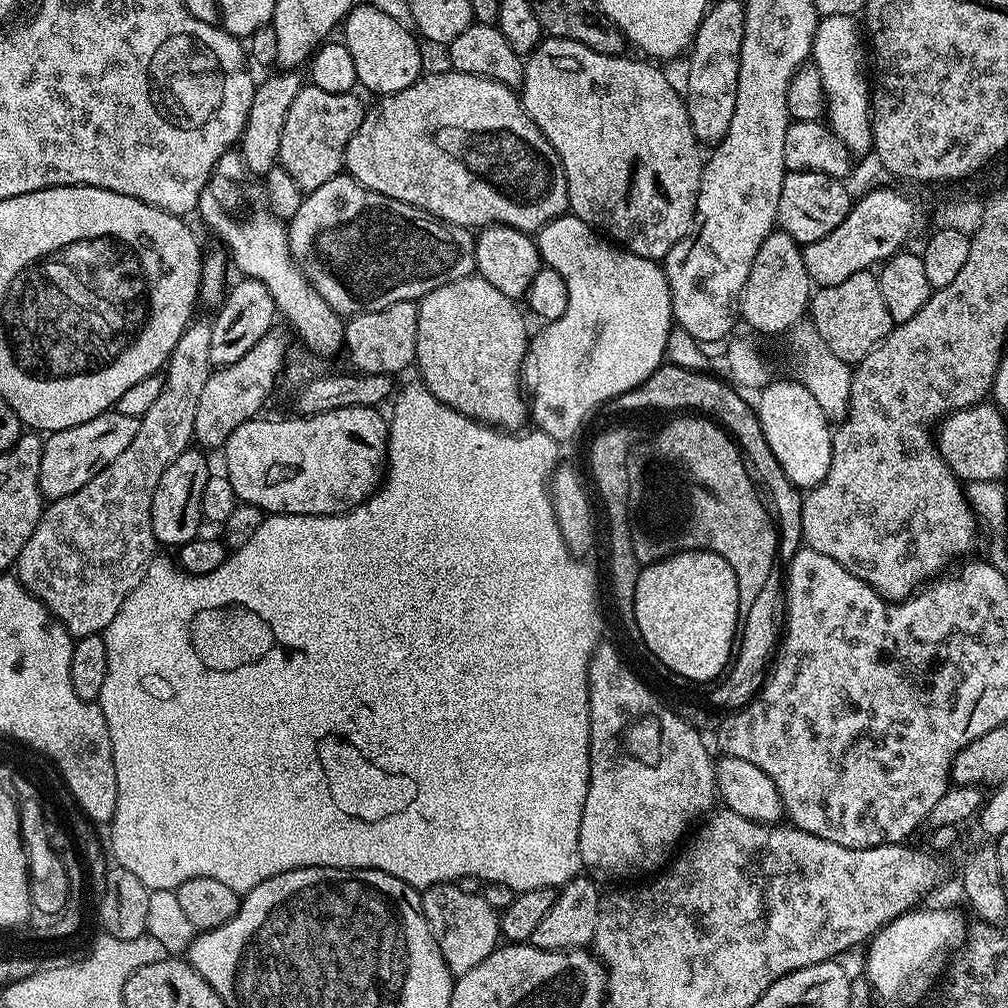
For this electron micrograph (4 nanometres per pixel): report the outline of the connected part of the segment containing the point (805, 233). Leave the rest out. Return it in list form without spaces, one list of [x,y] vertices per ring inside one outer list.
[[[785,171],[776,215],[779,227],[795,238],[801,246],[818,242],[818,238],[826,238],[830,230],[842,226],[854,203],[854,196],[848,193],[844,183],[843,179],[828,176],[824,172]]]

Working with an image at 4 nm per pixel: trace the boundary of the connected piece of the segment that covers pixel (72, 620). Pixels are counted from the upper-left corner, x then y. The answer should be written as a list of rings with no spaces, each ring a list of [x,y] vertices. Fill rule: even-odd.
[[[207,319],[199,320],[189,324],[182,338],[178,338],[178,346],[174,346],[162,376],[162,390],[154,406],[150,406],[150,410],[146,410],[146,414],[140,417],[134,442],[130,442],[130,446],[126,446],[126,450],[122,450],[122,454],[118,454],[110,466],[90,478],[82,490],[74,490],[74,494],[66,494],[66,498],[51,501],[40,515],[34,534],[30,534],[26,546],[22,546],[16,559],[16,579],[27,592],[34,594],[52,611],[52,615],[73,638],[101,635],[110,626],[110,622],[114,622],[114,614],[118,614],[122,602],[126,602],[154,559],[152,551],[157,551],[158,548],[152,533],[154,490],[168,463],[178,458],[178,454],[185,452],[193,443],[198,398],[206,386],[206,378],[214,371],[210,362],[212,325]]]

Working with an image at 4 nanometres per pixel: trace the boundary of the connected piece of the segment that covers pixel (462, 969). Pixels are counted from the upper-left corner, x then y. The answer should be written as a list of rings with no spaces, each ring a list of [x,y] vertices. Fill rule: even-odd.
[[[459,883],[435,884],[423,889],[424,917],[432,931],[434,942],[452,971],[453,977],[474,970],[482,958],[486,958],[501,943],[500,918],[497,909],[492,909],[480,896],[467,892]]]

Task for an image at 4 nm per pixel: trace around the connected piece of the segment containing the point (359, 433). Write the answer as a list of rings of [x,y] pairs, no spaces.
[[[343,408],[342,410],[330,410],[317,416],[297,415],[296,420],[247,420],[242,422],[224,443],[222,455],[224,455],[224,468],[230,486],[234,486],[234,494],[241,504],[258,506],[265,514],[302,514],[303,516],[335,516],[337,512],[348,512],[363,504],[382,483],[382,477],[386,471],[388,459],[388,426],[389,421],[379,416],[376,408]]]

